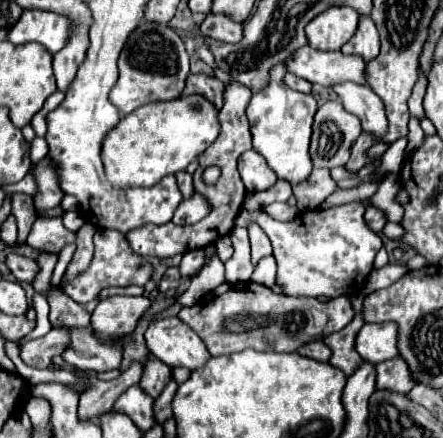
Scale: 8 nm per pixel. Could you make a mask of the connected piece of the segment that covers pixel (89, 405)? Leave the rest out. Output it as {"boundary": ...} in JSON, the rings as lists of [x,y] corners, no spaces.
{"boundary":[[[132,361],[130,367],[118,377],[118,379],[112,379],[112,381],[100,381],[100,379],[94,379],[92,376],[76,370],[74,373],[80,377],[88,377],[92,381],[90,389],[86,389],[82,395],[80,395],[80,405],[78,405],[78,413],[84,421],[88,421],[90,417],[98,417],[106,411],[112,411],[116,399],[132,385],[138,385],[140,383],[140,377],[142,377],[142,369],[144,365],[140,361]]]}

